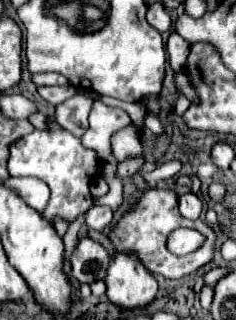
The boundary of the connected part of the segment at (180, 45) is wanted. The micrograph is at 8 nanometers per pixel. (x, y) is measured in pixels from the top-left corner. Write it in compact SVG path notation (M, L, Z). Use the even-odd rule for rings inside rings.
M170 32L168 42L166 42L166 50L168 50L168 62L174 72L184 68L184 62L188 58L188 48L190 48L190 44L178 32Z

